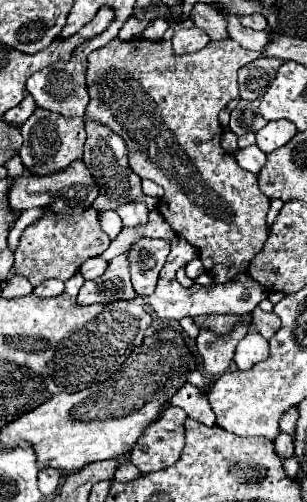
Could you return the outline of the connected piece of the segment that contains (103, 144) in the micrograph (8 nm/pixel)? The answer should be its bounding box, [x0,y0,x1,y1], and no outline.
[83,118,157,212]

